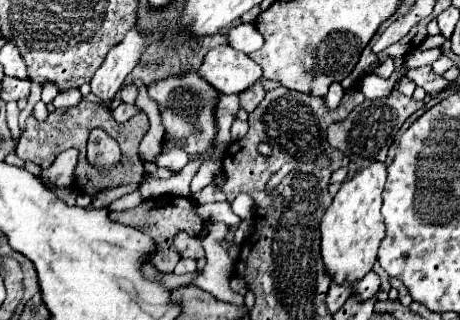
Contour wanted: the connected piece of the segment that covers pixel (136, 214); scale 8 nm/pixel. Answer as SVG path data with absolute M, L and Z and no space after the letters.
M174 195L158 197L158 199L146 199L136 209L122 211L122 213L110 213L110 219L118 221L118 223L124 223L124 225L130 225L130 227L136 227L138 231L142 231L148 237L152 237L156 241L158 249L156 249L156 253L150 255L150 261L154 263L154 267L158 267L164 273L174 271L174 265L180 259L176 249L172 247L174 235L178 231L186 231L190 235L200 235L200 231L204 229L204 221L198 217L196 205L192 203L192 199L188 199L188 197L174 197Z

